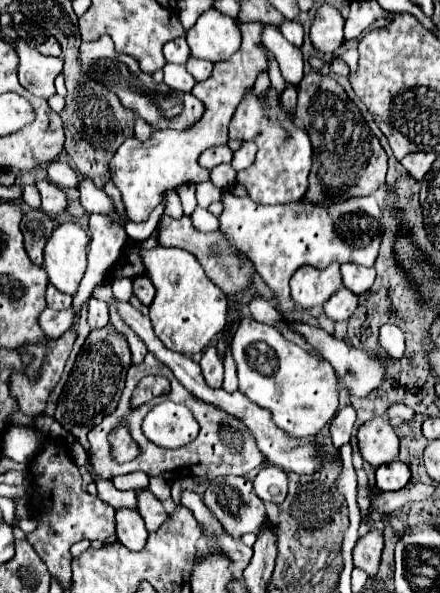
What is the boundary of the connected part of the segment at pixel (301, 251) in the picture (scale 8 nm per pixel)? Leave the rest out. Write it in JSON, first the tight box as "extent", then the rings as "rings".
{"extent":[221,191,383,311],"rings":[[[225,191],[221,233],[237,245],[257,267],[261,279],[275,291],[281,311],[293,311],[289,279],[301,265],[325,269],[329,263],[357,263],[373,267],[383,235],[383,211],[375,197],[353,197],[329,207],[309,203],[259,205],[249,197],[235,197]]]}

